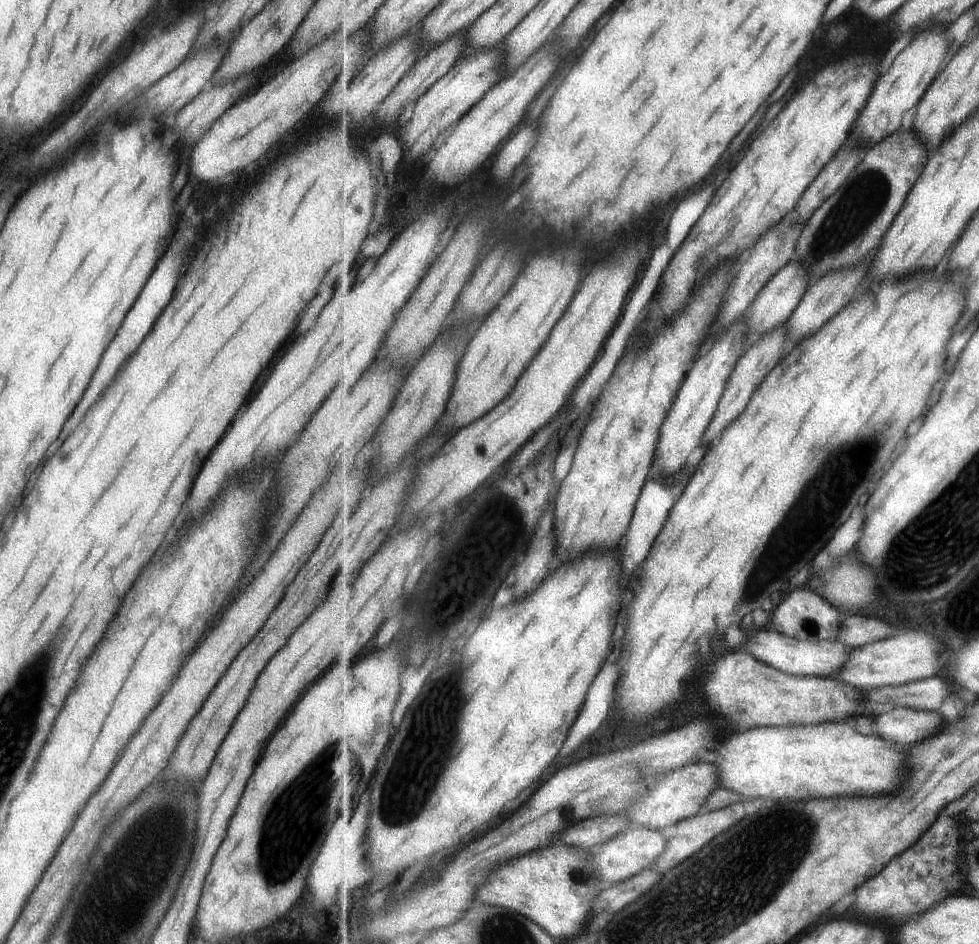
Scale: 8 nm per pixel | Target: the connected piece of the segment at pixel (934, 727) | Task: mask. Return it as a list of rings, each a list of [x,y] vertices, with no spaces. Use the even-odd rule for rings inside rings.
[[[896,707],[891,712],[873,716],[873,735],[893,744],[912,746],[938,732],[944,718],[936,711],[918,711]]]

